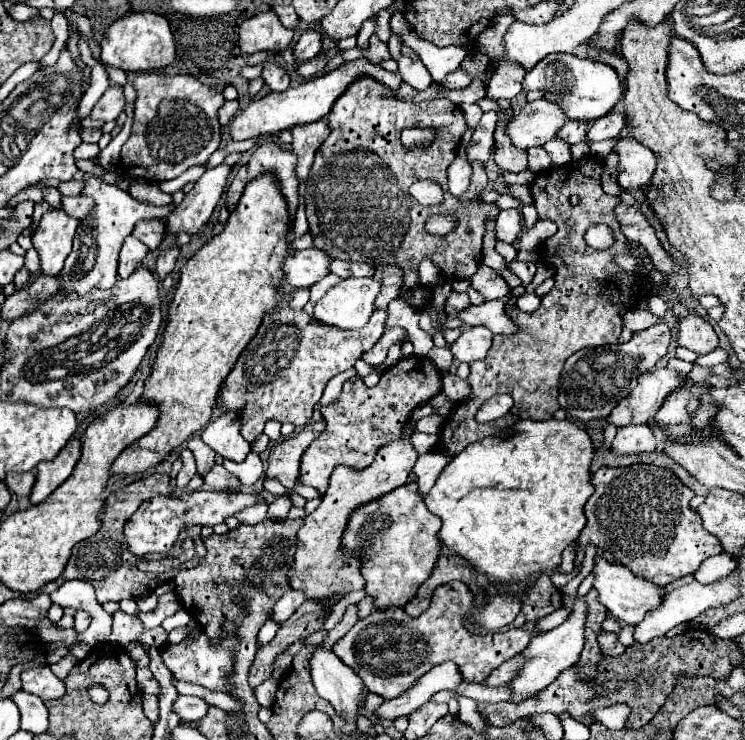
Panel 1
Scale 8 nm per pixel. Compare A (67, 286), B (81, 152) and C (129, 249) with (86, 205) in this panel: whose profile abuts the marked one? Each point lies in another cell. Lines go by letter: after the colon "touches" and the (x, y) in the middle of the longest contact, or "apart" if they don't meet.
A: touches (93, 207)
B: apart
C: apart

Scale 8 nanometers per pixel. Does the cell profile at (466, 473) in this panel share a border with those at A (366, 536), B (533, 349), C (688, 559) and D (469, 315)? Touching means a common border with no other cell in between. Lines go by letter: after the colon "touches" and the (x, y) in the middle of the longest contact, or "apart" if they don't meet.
A: touches (433, 514)
B: touches (503, 432)
C: touches (584, 506)
D: apart

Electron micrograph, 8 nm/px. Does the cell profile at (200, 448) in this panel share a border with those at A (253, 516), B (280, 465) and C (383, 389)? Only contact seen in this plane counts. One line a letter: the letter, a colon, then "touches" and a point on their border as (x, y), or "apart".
A: apart
B: apart
C: apart

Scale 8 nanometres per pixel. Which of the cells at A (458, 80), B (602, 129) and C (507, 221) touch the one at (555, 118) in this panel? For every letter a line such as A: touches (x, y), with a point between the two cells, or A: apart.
A: apart
B: apart
C: apart

